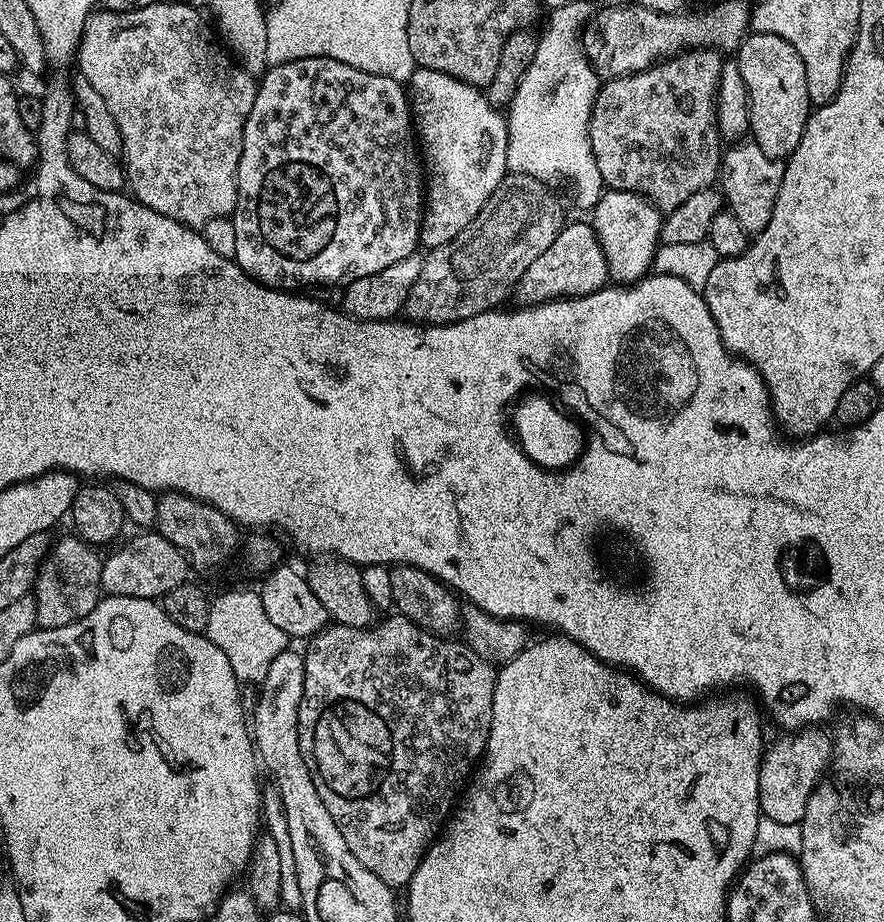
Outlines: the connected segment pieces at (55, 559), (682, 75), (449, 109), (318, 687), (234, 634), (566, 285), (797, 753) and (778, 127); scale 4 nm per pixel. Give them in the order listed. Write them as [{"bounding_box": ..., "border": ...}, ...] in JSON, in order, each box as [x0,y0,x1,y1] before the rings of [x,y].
[{"bounding_box":[34,534,102,628],"border":[[[75,534],[64,536],[53,543],[36,570],[34,599],[36,623],[41,628],[70,626],[78,618],[86,618],[90,610],[102,599],[102,556],[93,545],[87,544]]]},{"bounding_box":[588,48,726,213],"border":[[[690,48],[686,52],[680,52],[677,56],[670,56],[667,60],[660,61],[652,68],[641,72],[635,72],[629,76],[614,76],[605,79],[600,86],[600,92],[590,114],[588,133],[590,134],[590,146],[594,150],[594,158],[598,162],[598,174],[601,181],[611,190],[626,190],[637,192],[640,196],[652,201],[661,213],[673,212],[690,194],[698,194],[698,190],[713,187],[717,183],[720,174],[720,158],[722,155],[722,137],[716,125],[716,105],[720,91],[720,71],[726,60],[717,49],[714,48]]]},{"bounding_box":[406,67,509,250],"border":[[[417,67],[416,73],[407,81],[406,91],[414,128],[418,133],[422,168],[426,173],[426,195],[422,200],[420,217],[420,244],[431,250],[458,238],[458,234],[462,234],[462,230],[474,222],[482,206],[486,206],[490,194],[494,194],[494,190],[504,183],[505,176],[509,175],[506,162],[508,122],[505,113],[490,103],[481,89],[438,70]]]},{"bounding_box":[298,614,497,890],"border":[[[399,614],[388,615],[392,616],[386,617],[380,625],[377,623],[366,628],[351,628],[345,624],[333,623],[307,641],[308,649],[303,649],[302,652],[305,682],[302,706],[298,710],[298,730],[308,772],[314,778],[314,786],[318,786],[318,795],[321,796],[322,802],[326,802],[326,810],[330,810],[330,818],[338,822],[338,830],[342,830],[342,838],[346,838],[350,854],[354,854],[354,858],[358,858],[358,862],[362,862],[362,866],[366,866],[370,874],[378,874],[382,882],[386,882],[393,890],[400,890],[410,882],[429,844],[445,827],[461,795],[462,785],[469,779],[477,761],[483,757],[490,734],[497,669],[486,663],[478,654],[474,654],[474,650],[459,639],[436,636],[435,633],[420,628],[408,617]]]},{"bounding_box":[204,590,290,684],"border":[[[238,590],[226,592],[212,600],[207,630],[204,633],[230,661],[231,669],[242,684],[259,684],[278,654],[284,652],[290,638],[270,622],[260,610],[260,595],[257,591]]]},{"bounding_box":[514,222,609,306],"border":[[[568,222],[558,234],[558,238],[550,242],[550,247],[542,254],[538,254],[534,262],[530,262],[526,274],[522,274],[522,278],[516,283],[514,296],[515,299],[520,299],[519,303],[524,306],[545,304],[551,300],[594,294],[599,288],[605,287],[609,280],[606,254],[598,242],[591,223]]]},{"bounding_box":[760,727,832,825],"border":[[[819,727],[803,729],[799,734],[784,734],[776,745],[765,751],[760,761],[760,810],[777,822],[799,825],[806,814],[810,794],[825,779],[824,771],[830,768],[832,736],[820,732]]]},{"bounding_box":[734,32,814,160],"border":[[[752,32],[740,41],[734,63],[742,74],[742,82],[746,82],[751,139],[762,146],[770,158],[784,160],[798,146],[802,130],[806,130],[806,122],[814,108],[806,90],[806,66],[802,66],[798,50],[794,50],[794,46],[781,36]]]}]

